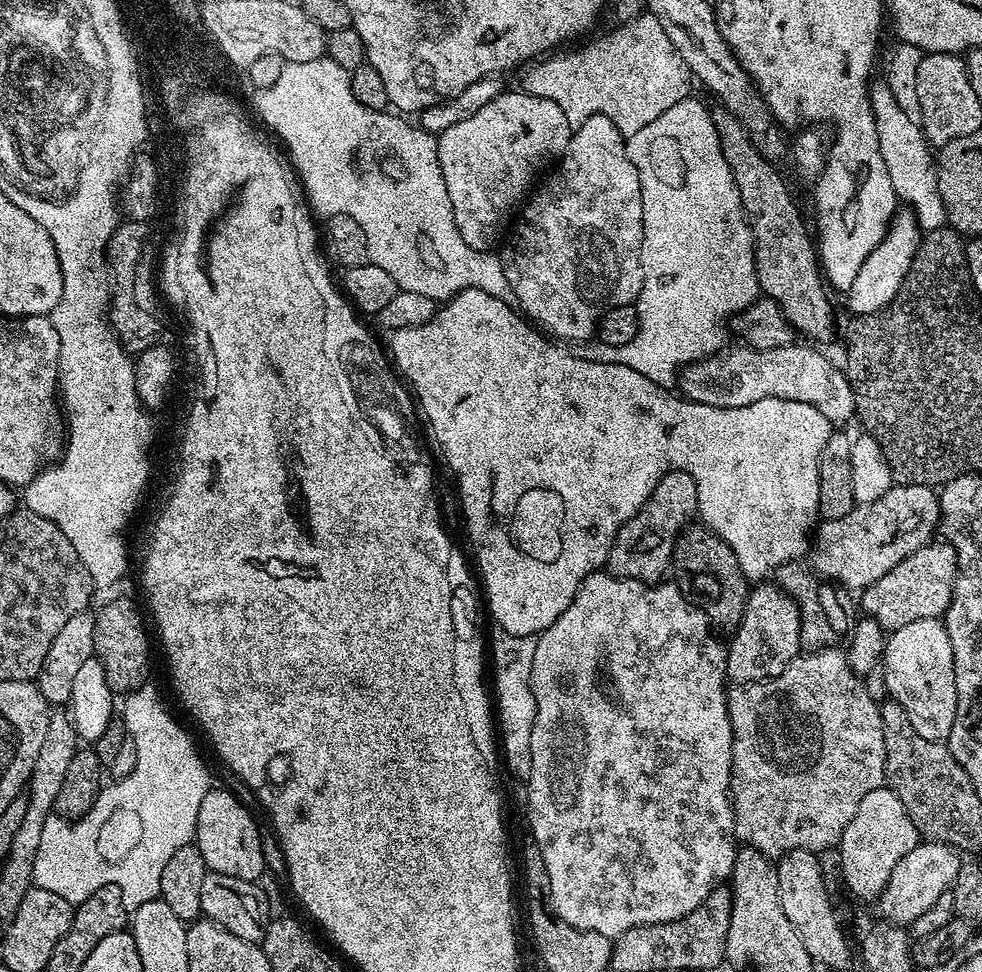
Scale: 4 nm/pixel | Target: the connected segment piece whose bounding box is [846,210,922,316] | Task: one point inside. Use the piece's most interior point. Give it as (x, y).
(882, 274)

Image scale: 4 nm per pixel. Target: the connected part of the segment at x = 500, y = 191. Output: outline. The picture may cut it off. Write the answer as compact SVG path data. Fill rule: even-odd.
M504 90L482 107L478 114L455 123L438 136L438 162L442 166L442 178L446 178L446 194L450 194L450 206L454 210L454 226L458 226L458 234L462 234L465 249L492 252L503 236L505 239L506 229L513 223L514 213L525 203L533 187L532 179L547 164L552 166L559 161L568 148L572 134L573 129L557 103L549 98L532 97L523 90Z

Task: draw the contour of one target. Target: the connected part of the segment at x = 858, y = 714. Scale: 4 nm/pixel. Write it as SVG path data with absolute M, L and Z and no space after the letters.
M839 647L808 650L796 657L773 680L763 680L761 684L741 684L727 689L728 713L732 727L732 809L736 815L735 837L741 845L753 848L769 858L779 858L794 850L823 853L823 848L835 849L840 843L850 818L858 810L858 805L870 790L885 787L886 742L882 742L882 718L877 702L867 693L865 681L850 666L847 655Z

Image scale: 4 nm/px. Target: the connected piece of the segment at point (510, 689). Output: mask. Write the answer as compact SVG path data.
M499 630L493 631L491 640L490 636L490 676L496 679L496 696L494 692L494 712L498 717L498 748L502 753L502 764L509 768L514 775L520 779L520 782L527 781L529 774L532 772L532 763L530 762L530 730L534 730L534 714L536 713L536 703L534 702L534 694L532 693L532 667L534 666L534 650L536 649L536 642L533 637L530 636L515 636L509 632L501 632Z

